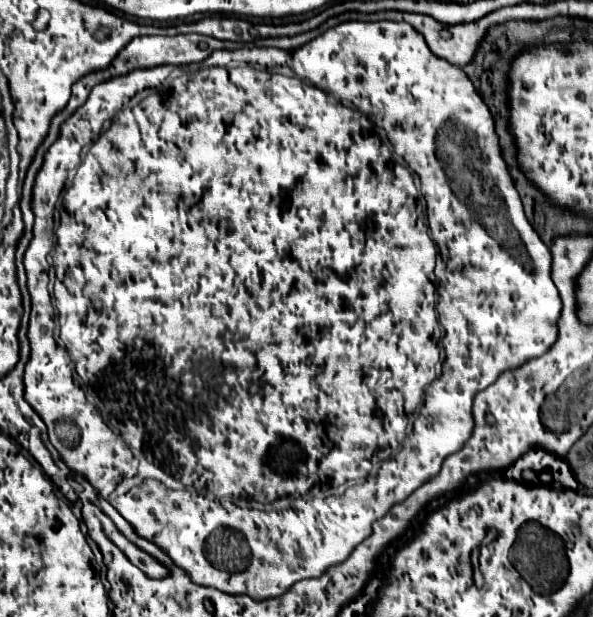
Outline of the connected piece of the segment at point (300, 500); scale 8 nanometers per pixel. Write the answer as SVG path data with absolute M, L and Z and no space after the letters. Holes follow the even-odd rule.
M343 22L343 24L339 24L339 26L335 26L335 28L331 28L331 30L327 30L327 32L325 32L325 34L321 34L321 36L317 36L317 38L315 38L315 40L311 40L311 42L309 42L309 44L305 44L305 46L301 46L301 48L297 48L297 50L293 50L293 52L285 52L285 50L277 50L277 48L253 48L253 50L249 50L249 48L241 48L241 50L235 50L235 52L229 52L229 64L239 64L239 66L217 66L217 64L213 64L213 66L203 66L203 64L191 64L191 66L161 66L161 70L157 70L157 68L147 68L147 70L135 70L135 72L131 72L131 74L127 74L127 76L117 76L117 78L111 78L111 80L107 80L107 82L101 82L101 84L97 84L97 86L93 86L93 90L91 90L91 94L89 94L89 98L87 98L87 102L85 102L85 104L83 104L83 106L81 106L81 108L77 108L77 110L75 110L75 112L73 112L73 114L71 114L71 116L69 116L69 118L67 118L67 122L65 122L65 124L63 124L63 126L61 126L61 129L60 129L60 134L59 134L59 137L58 137L58 139L57 139L57 140L56 140L56 142L55 142L55 143L54 143L54 144L53 144L53 145L52 145L52 146L51 146L51 147L50 147L50 148L49 148L49 149L48 149L48 151L47 151L47 153L46 153L46 154L45 154L45 156L44 156L44 160L45 160L45 161L44 161L44 163L43 163L43 165L42 165L42 167L41 167L41 169L40 169L40 170L39 170L39 172L38 172L38 174L37 174L37 176L36 176L36 179L35 179L35 184L34 184L34 187L33 187L33 190L32 190L32 200L31 200L31 209L32 209L32 211L33 211L33 214L34 214L34 226L33 226L33 238L32 238L32 240L31 240L31 242L30 242L30 244L29 244L29 247L28 247L28 248L27 248L27 250L26 250L26 252L25 252L25 254L24 254L24 258L23 258L23 264L24 264L24 268L25 268L25 271L26 271L26 276L27 276L27 288L28 288L28 291L29 291L29 294L30 294L30 297L31 297L31 312L30 312L30 319L29 319L29 327L28 327L28 333L27 333L27 337L28 337L28 340L29 340L29 344L31 344L31 356L29 356L29 362L27 362L27 364L25 364L25 376L23 376L23 384L25 384L25 400L27 400L27 402L29 402L29 404L31 404L31 408L33 408L33 410L35 410L35 412L37 412L37 414L39 414L39 416L41 416L41 420L43 420L43 422L45 422L45 426L47 426L47 434L49 434L49 440L51 440L51 444L53 444L53 446L55 446L55 448L57 448L57 452L59 452L59 454L61 454L61 458L63 458L63 462L65 462L65 464L67 464L67 468L69 468L69 470L71 470L71 472L75 472L75 474L81 474L81 476L85 476L85 478L87 478L87 480L89 480L89 484L91 484L91 486L93 486L93 488L95 488L95 490L97 490L97 492L99 492L99 496L101 496L101 498L105 498L105 500L107 500L107 502L109 502L109 504L111 504L111 506L113 506L113 508L115 508L115 510L117 510L117 512L119 512L119 514L121 514L121 516L123 516L123 518L125 518L125 520L127 520L127 522L129 522L129 524L131 524L131 526L133 526L133 528L135 528L135 532L137 532L137 534L139 534L139 536L141 536L141 538L145 538L145 540L149 540L149 542L153 542L153 544L155 544L155 546L159 546L159 548L161 548L161 550L163 550L163 552L165 552L165 554L167 554L167 556L169 556L169 558L171 558L171 560L173 560L173 564L175 564L175 566L179 566L179 568L183 568L183 570L185 570L185 572L187 572L187 574L189 574L189 578L191 578L191 582L195 582L195 584L199 584L199 586L209 586L209 588L217 588L217 590L221 590L221 592L225 592L225 594L247 594L247 596L251 596L251 598L253 598L253 600L265 600L265 598L273 598L273 596L281 596L281 594L283 594L283 592L287 592L287 590L289 590L289 588L291 588L291 586L293 586L293 584L295 584L295 582L299 582L299 580L305 580L305 578L319 578L319 576L321 576L321 574L323 574L323 572L325 572L325 570L327 570L327 568L329 568L329 566L335 566L335 564L339 564L339 562L343 562L343 560L345 560L345 558L347 558L347 556L349 556L349 554L351 554L351 552L353 552L353 548L355 548L355 546L357 546L357 544L359 544L359 542L363 542L363 538L367 538L367 536L369 536L369 534L371 534L371 524L373 524L373 522L375 522L375 520L377 520L377 518L381 518L381 516L383 516L383 514L385 514L385 512L387 512L387 510L389 510L389 508L391 508L391 506L393 506L393 504L397 504L397 502L403 502L403 500L405 500L405 498L407 498L407 496L409 496L409 494L411 494L411 492L413 492L413 490L415 490L415 488L419 488L419 486L421 486L421 484L423 484L423 482L427 482L427 480L429 480L429 478L433 478L433 476L435 476L435 474L437 474L437 472L439 472L439 470L441 470L441 464L443 464L443 460L445 460L445 458L447 458L447 456L449 456L449 454L453 454L453 452L457 452L457 450L461 450L461 448L463 448L463 444L465 444L465 442L467 442L467 440L469 440L469 436L471 436L471 430L473 430L473 416L471 416L471 404L473 404L473 398L475 398L475 394L477 394L477 392L479 392L479 390L483 390L483 388L487 388L487 386L489 386L489 384L493 384L493 382L495 382L495 380L497 380L497 376L499 376L499 374L501 374L501 372L505 372L505 370L507 370L507 368L517 368L517 366L521 366L521 364L523 364L523 362L527 362L527 360L531 360L531 358L535 358L535 356L543 356L543 354L545 354L545 352L549 352L549 350L551 350L551 346L553 346L553 344L555 344L555 340L557 340L557 334L559 334L559 328L557 328L557 322L559 322L559 318L561 318L561 310L563 310L563 304L561 304L561 298L559 298L559 292L557 292L557 290L555 290L555 284L553 284L553 280L551 280L551 262L553 262L553 260L551 260L551 252L549 252L549 248L547 248L547 246L545 246L545 244L543 244L543 242L541 242L541 238L539 238L539 236L537 236L537 232L535 232L535 230L533 230L533 228L531 228L531 224L529 224L529 222L527 222L527 218L525 218L525 214L523 214L523 206L521 206L521 198L519 198L519 194L517 194L517 190L515 190L515 186L513 186L513 180L511 180L511 176L509 176L509 172L507 172L507 166L505 166L505 162L503 162L503 158L501 158L501 152L499 152L499 144L497 144L497 134L495 134L495 130L493 130L493 116L491 116L491 112L489 112L489 108L487 108L487 106L485 106L485 102L483 102L483 100L481 100L481 96L479 96L479 94L477 94L477 92L475 92L475 88L473 88L473 84L471 84L471 80L469 80L469 78L467 78L467 76L465 76L465 74L463 74L463 70L461 70L461 68L459 68L459 66L453 66L453 64L449 64L449 62L445 62L445 60L443 60L443 58L439 58L439 56L435 56L435 54L433 54L433 52L431 52L431 50L429 50L429 48L427 48L427 44L425 44L425 40L423 40L423 36L421 36L421 34L417 34L417 32L415 32L415 30L413 30L413 28L411 28L411 26L409 26L409 24L405 24L405 22ZM277 66L289 66L289 68L291 68L291 70L293 70L293 72L295 72L295 74L299 74L299 76L285 76L285 74L279 74L279 72L271 72L271 70L275 70L275 68L277 68ZM391 146L395 146L395 150L393 150L393 152L395 152L395 154L399 154L399 156L401 156L401 158L403 158L403 160L405 160L405 162L407 162L407 166L409 166L409 170L411 170L411 172L415 172L415 174L419 174L419 182L421 182L421 190L423 190L423 198L425 198L425 200L427 200L427 220L428 220L428 226L429 226L429 231L430 231L430 236L433 236L433 240L431 240L431 238L429 238L429 234L427 234L427 224L425 224L425 212L423 212L423 208L421 208L421 204L419 204L419 192L417 192L417 188L415 188L415 182L413 182L413 176L411 176L411 172L409 172L409 170L407 170L407 168L405 168L405 166L403 166L403 164L401 164L401 162L397 162L397 160L395 160L395 158L393 158L393 152L391 152ZM76 168L77 168L77 172L75 172L75 176L73 176L73 182L71 182L71 186L69 186L69 188L67 188L67 190L65 190L65 194L63 194L63 202L61 202L61 208L59 208L59 226L57 226L57 230L54 230L54 224L53 224L53 213L54 213L54 211L55 211L55 205L56 205L56 202L57 202L57 201L58 201L58 198L59 198L59 195L60 195L60 194L61 194L61 192L62 192L62 190L63 190L63 189L64 189L64 187L65 187L65 180L66 180L66 177L67 177L67 174L68 174L68 173L69 173L69 172L71 172L71 171L73 171L73 170L74 170L74 169L76 169ZM471 174L475 174L475 178L479 178L479 182L491 182L491 186L493 186L493 206L487 206L487 208L493 208L493 218L491 218L491 216L489 216L489 214L487 214L487 216L485 216L485 218L483 218L483 212L481 212L481 206L467 206L467 204L463 204L463 202L461 202L461 192L459 192L459 182L467 182L467 178L471 178ZM48 254L49 254L49 256L51 256L51 264L53 264L53 268L55 268L55 302L57 302L57 310L59 310L59 326L61 326L61 340L63 340L63 342L65 342L65 350L67 350L67 352L65 352L65 350L63 350L63 348L59 348L59 346L57 346L57 342L55 342L55 338L53 338L53 318L54 318L54 308L53 308L53 305L52 305L52 302L51 302L51 297L50 297L50 295L49 295L49 293L48 293L48 290L47 290L47 286L48 286L48 282L49 282L49 278L48 278L48 274L47 274L47 269L49 269L49 267L50 267L50 264L49 264L49 263L48 263L48 262L47 262L47 256L48 256ZM435 274L437 274L437 278L439 278L439 280L441 280L441 286L439 286L439 306L437 306L437 312L439 312L439 322L441 322L441 324L443 324L443 329L444 329L444 330L443 330L443 331L444 331L444 332L445 332L445 333L444 333L444 334L443 334L443 337L442 337L442 343L443 343L443 346L444 346L444 350L445 350L445 354L447 354L447 358L445 358L445 362L443 362L443 372L441 372L441 376L439 376L439 378L435 378L435 364L437 364L437 360L439 360L439 344L441 344L441 338L433 338L433 332L435 332L435 328L437 328L437 326L439 326L439 322L437 322L437 314L435 314L435 302L437 302L437 296L435 296L435 294L437 294L437 278L435 278ZM125 354L129 354L129 356L131 356L131 370L129 370L129 366L127 366L127 368L125 368L125 372L121 372L121 370L119 370L119 372L117 372L117 366L119 366L119 360L117 360L117 358L123 358L123 357L124 357L124 355L125 355ZM69 362L73 362L73 366L75 366L75 372L77 372L77 374L79 374L79 378L81 378L81 380L83 380L83 388L81 388L81 386L79 386L79 384L77 384L77 382L75 382L75 380L73 380L73 372L71 372L71 366L69 366ZM425 386L427 386L427 390L425 390L425 402L423 402L423 410L421 410L421 414L419 414L419 418L417 418L417 420L415 420L415 424L413 424L413 432L411 432L411 434L409 434L409 436L405 436L405 428L407 428L407 424L409 424L409 418L411 418L411 416L413 416L413 412L415 412L415 408L417 408L417 406L419 406L419 402L421 402L421 398L423 398L423 388L425 388ZM131 450L139 450L139 453L140 453L140 454L143 454L143 456L145 456L145 458L147 458L147 460L149 460L149 462L153 462L153 464L155 464L155 466L161 466L161 468L163 468L163 470L165 470L165 472L167 472L167 474L171 474L171 476L173 476L173 478L175 478L175 480L177 480L177 482L179 482L179 484L181 484L181 486L183 486L183 488L185 488L185 490L183 490L183 494L179 494L179 488L177 488L177 490L169 490L169 488L167 488L167 486L165 486L165 484L163 484L163 482L161 482L161 480L153 480L153 478L141 478L141 474L139 474L139 466L137 466L137 474L133 474L133 476L131 476ZM171 492L177 492L177 494L179 494L179 500L177 500L177 506L171 506L171 512L169 512L169 514L165 514L165 512L163 512L163 514L143 514L143 512L149 512L149 510L151 510L151 512L157 512L157 510L163 510L163 508L165 508L165 506L167 506L167 502L169 502L169 498L171 498ZM131 496L135 496L135 510L143 510L143 512L135 512L135 510L131 510ZM211 534L213 534L213 564L211 564L211 560L209 560L209 558L207 558L207 556L205 556L205 550L207 550L207 538L209 538L209 536L211 536Z

